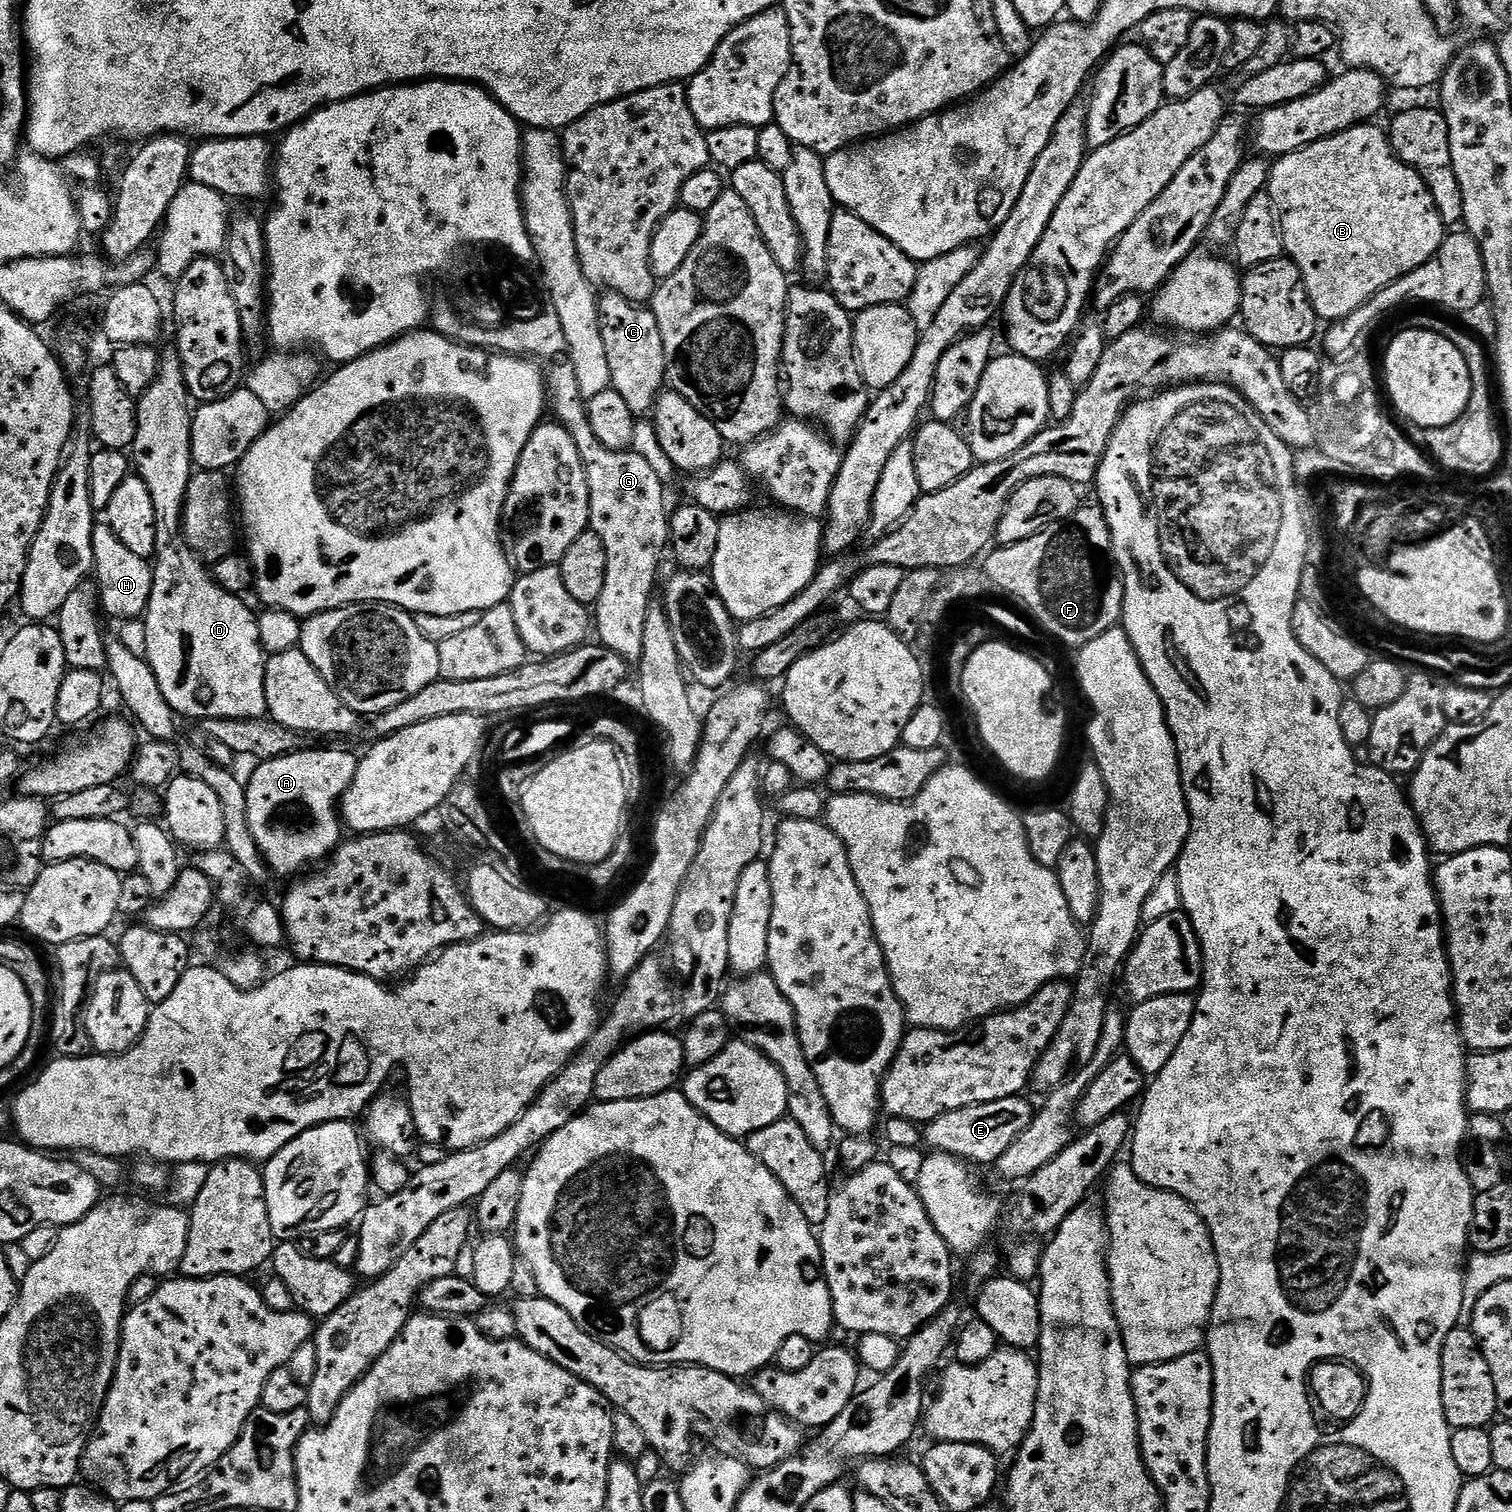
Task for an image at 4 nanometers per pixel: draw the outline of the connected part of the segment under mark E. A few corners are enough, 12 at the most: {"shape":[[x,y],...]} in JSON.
{"shape":[[1023,1095],[942,1114],[923,1143],[995,1165],[1030,1126]]}

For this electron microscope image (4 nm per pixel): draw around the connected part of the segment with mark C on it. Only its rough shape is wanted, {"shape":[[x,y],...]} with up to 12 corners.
{"shape":[[599,297],[611,391],[651,417],[668,371],[651,307]]}

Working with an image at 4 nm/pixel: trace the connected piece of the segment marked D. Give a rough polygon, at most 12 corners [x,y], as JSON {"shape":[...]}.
{"shape":[[175,347],[136,400],[154,501],[146,657],[192,720],[268,716],[257,613],[184,540],[194,408]]}

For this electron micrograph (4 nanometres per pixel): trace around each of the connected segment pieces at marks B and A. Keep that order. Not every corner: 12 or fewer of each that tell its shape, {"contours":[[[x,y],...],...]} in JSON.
{"contours":[[[1368,122],[1266,191],[1324,322],[1439,250],[1426,182]],[[357,753],[257,763],[250,834],[273,877],[342,843]]]}

